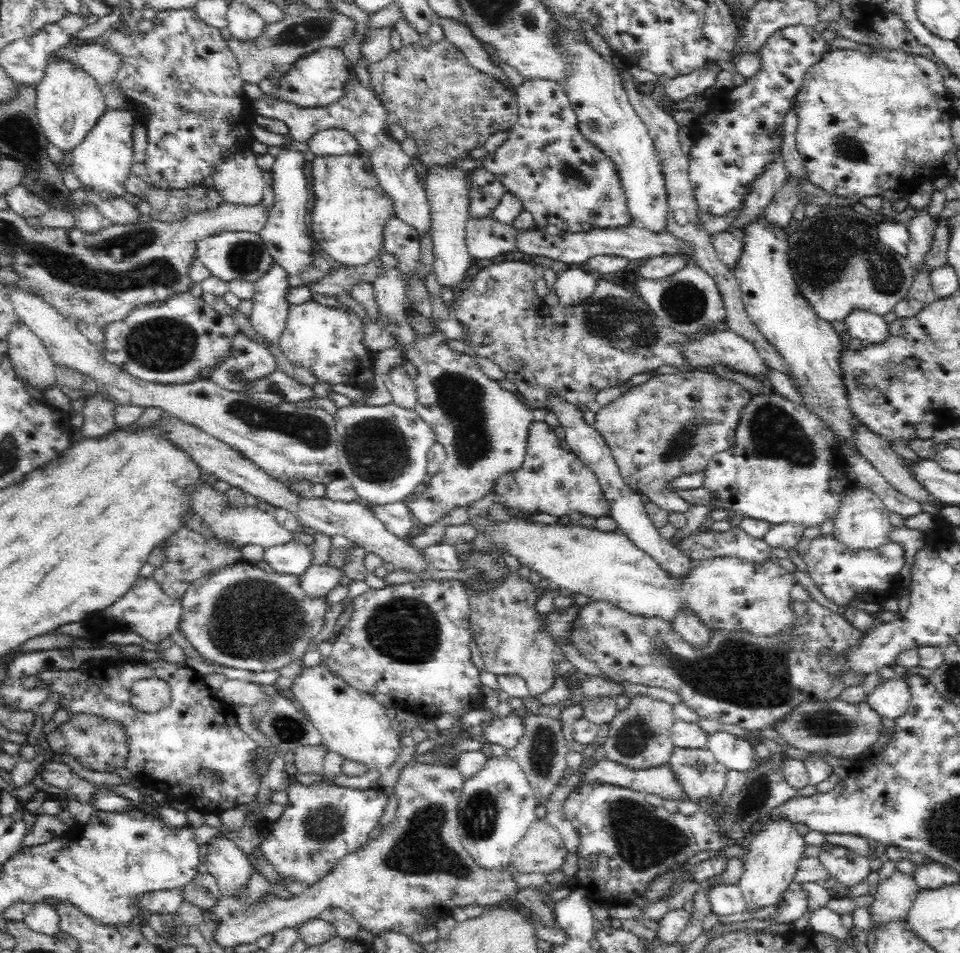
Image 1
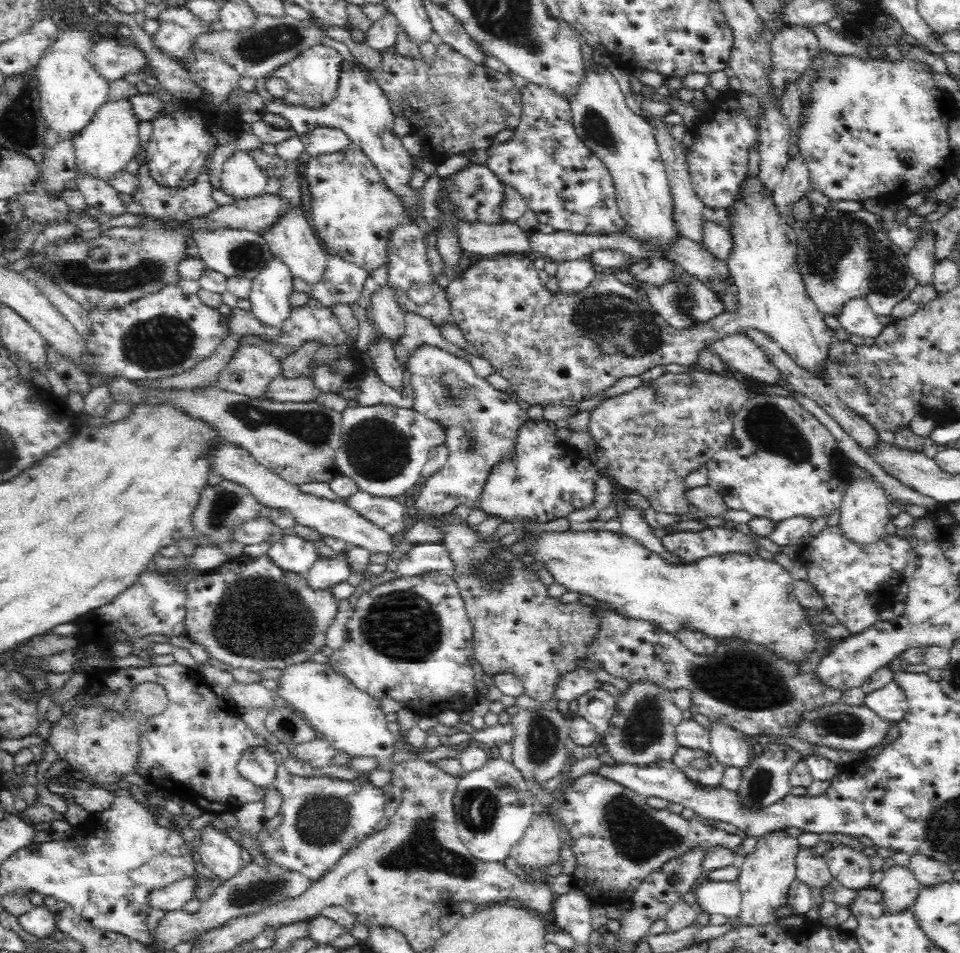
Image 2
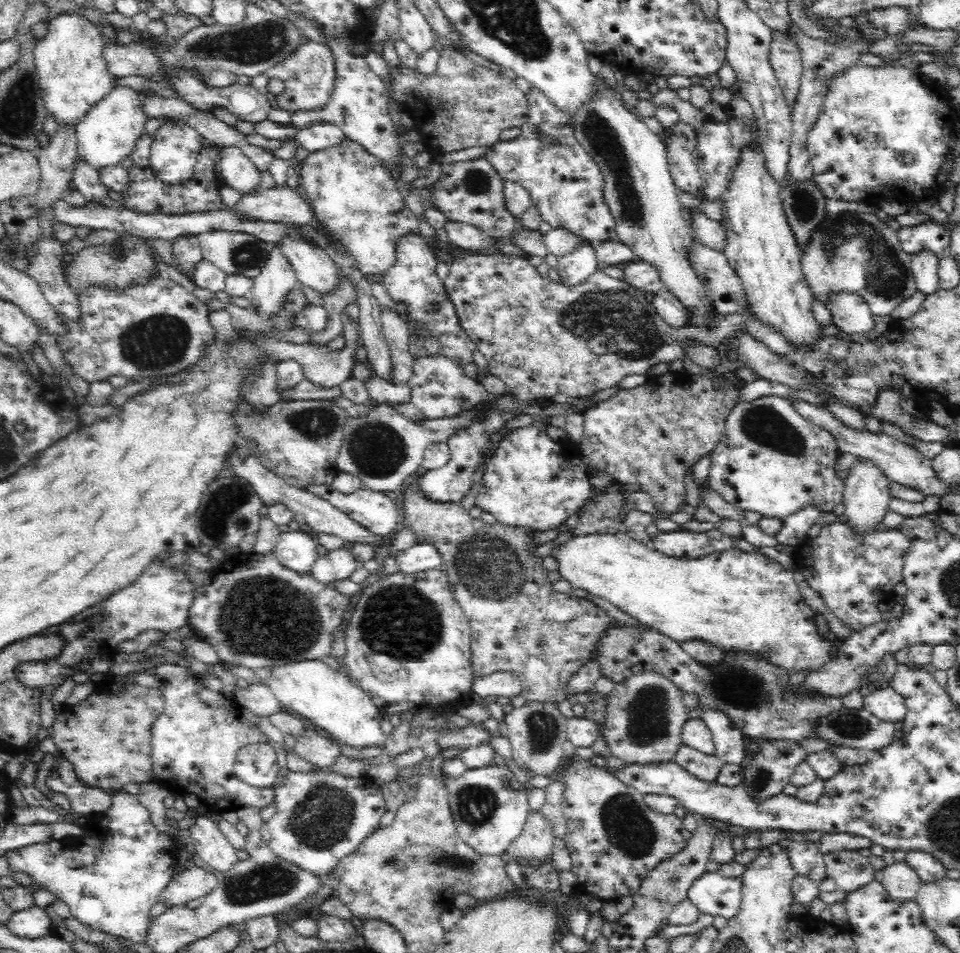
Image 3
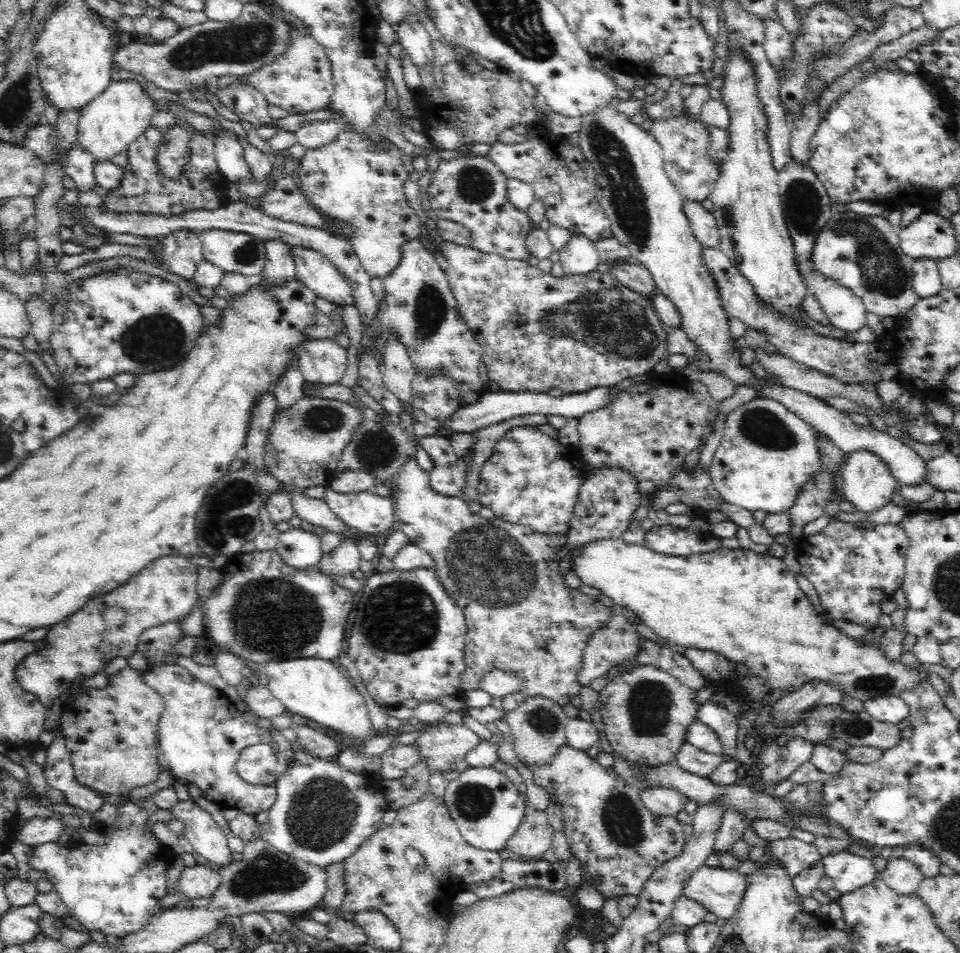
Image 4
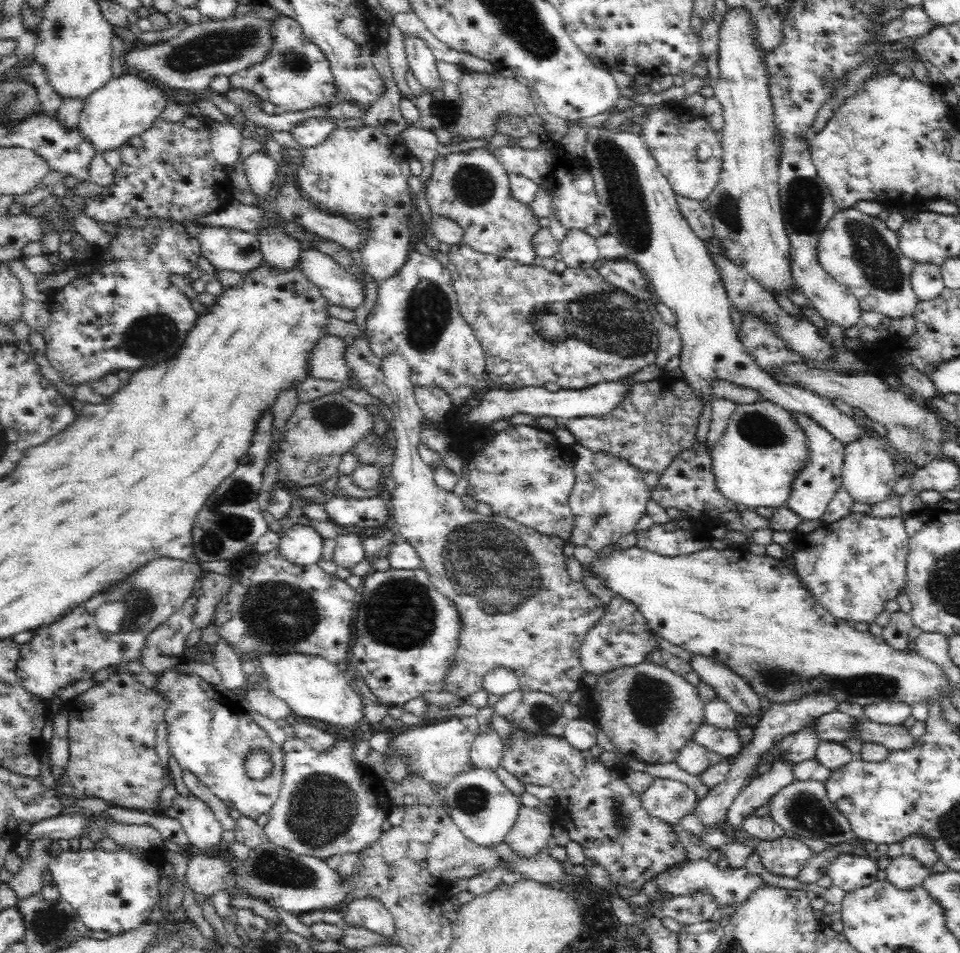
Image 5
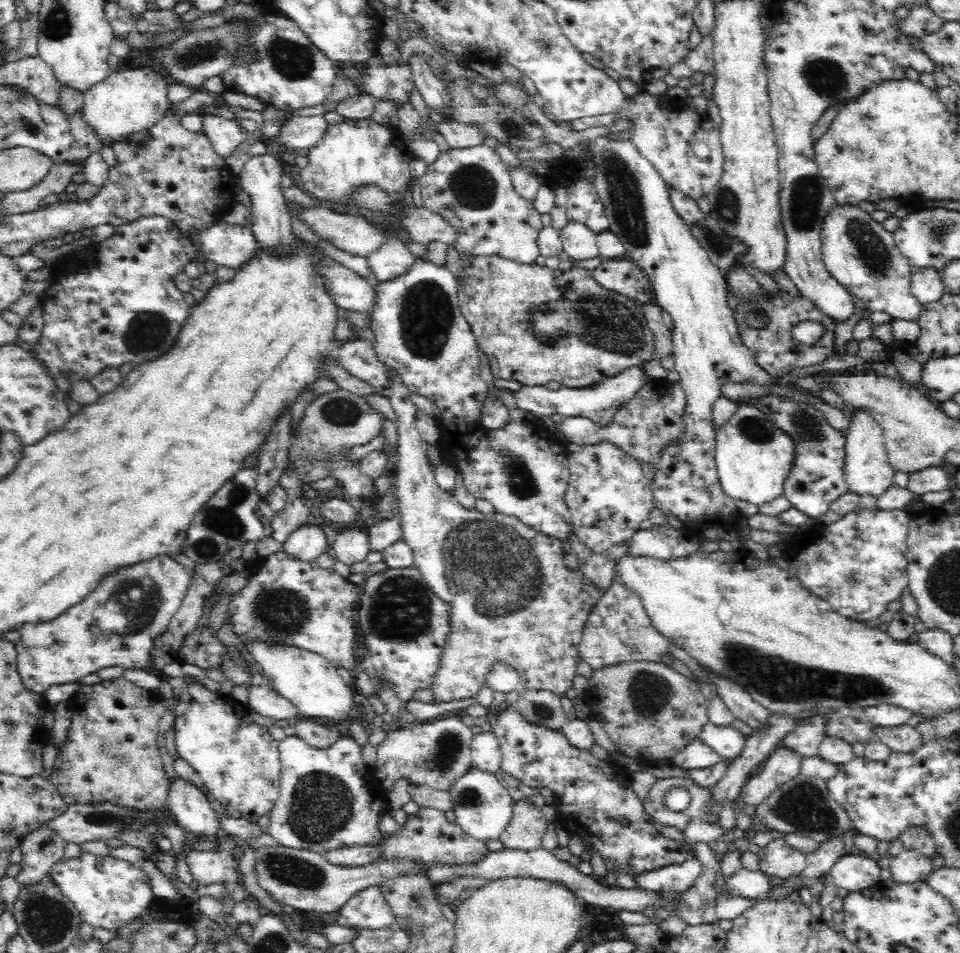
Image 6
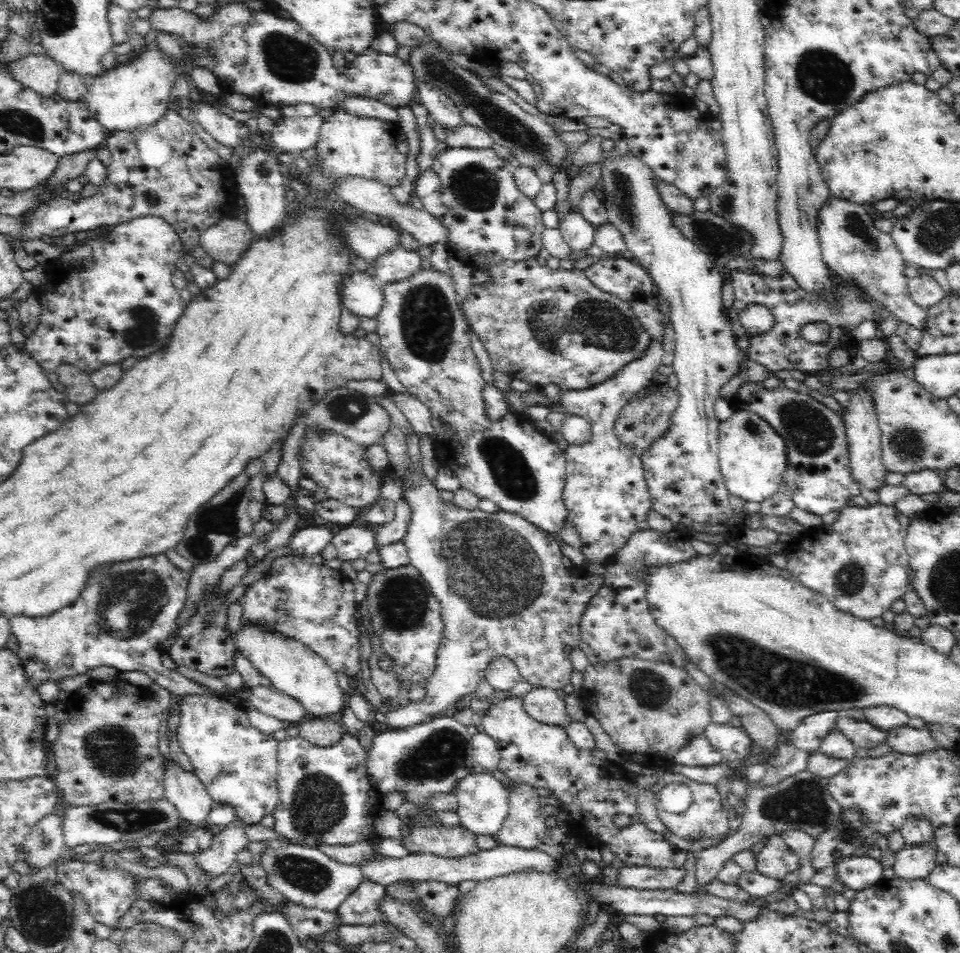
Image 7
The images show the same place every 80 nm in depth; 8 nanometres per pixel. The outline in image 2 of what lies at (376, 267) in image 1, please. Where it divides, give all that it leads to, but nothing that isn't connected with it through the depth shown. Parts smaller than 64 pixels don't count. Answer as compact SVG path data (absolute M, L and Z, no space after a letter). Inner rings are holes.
M328 253L325 262L321 279L310 284L313 298L326 307L356 302L371 272Z

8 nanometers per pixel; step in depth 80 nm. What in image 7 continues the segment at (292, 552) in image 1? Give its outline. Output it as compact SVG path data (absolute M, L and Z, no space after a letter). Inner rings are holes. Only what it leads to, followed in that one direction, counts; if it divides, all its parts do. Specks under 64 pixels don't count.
M315 525L309 528L298 529L289 539L287 547L294 550L298 556L312 557L321 554L326 544L333 540L333 534L326 528Z

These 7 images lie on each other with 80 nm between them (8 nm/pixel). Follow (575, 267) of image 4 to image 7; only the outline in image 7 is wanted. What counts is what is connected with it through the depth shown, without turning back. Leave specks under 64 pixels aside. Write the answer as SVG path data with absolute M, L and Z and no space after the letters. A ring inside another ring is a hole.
M573 212L566 214L561 219L558 229L571 253L588 252L592 248L592 244L595 243L596 228L579 214Z

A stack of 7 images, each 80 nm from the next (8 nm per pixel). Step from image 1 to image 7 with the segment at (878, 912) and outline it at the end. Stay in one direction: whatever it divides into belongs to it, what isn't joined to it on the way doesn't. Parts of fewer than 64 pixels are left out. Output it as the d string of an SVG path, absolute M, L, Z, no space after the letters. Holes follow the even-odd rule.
M934 841L932 844L922 844L922 846L905 846L895 853L891 868L894 869L896 879L906 881L927 879L930 872L938 865L935 860Z

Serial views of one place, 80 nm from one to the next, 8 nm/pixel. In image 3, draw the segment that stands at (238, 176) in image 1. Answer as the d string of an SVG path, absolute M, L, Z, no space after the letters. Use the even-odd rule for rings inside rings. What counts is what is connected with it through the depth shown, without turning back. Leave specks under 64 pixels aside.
M234 145L217 148L220 160L219 171L224 185L245 195L265 189L260 185L262 184L261 172L241 148Z

